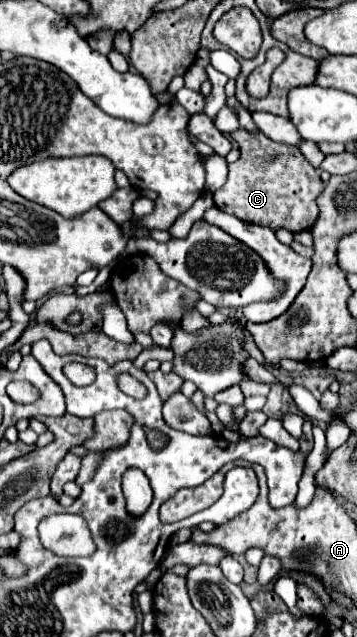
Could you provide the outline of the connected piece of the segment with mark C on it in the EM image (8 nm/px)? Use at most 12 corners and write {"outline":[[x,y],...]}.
{"outline":[[237,128],[215,206],[309,230],[325,188],[295,146]]}

